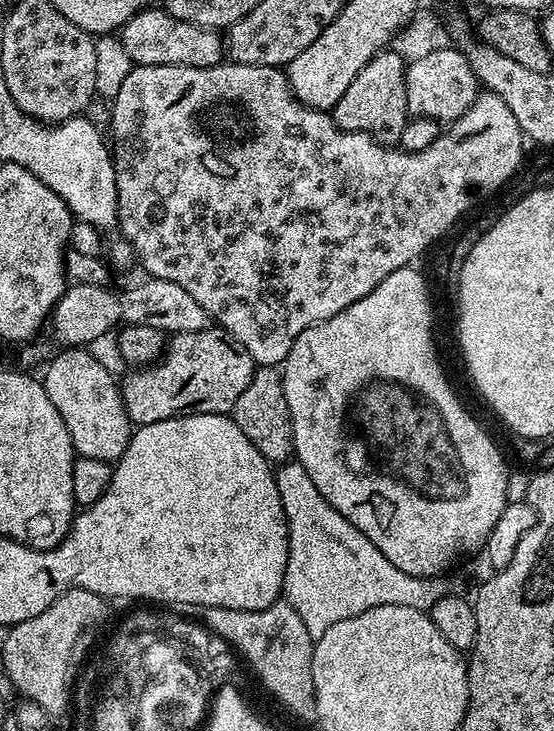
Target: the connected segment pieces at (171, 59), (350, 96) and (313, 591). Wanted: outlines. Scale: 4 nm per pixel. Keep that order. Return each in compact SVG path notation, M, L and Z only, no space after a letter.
M151 7L136 12L130 22L120 31L122 48L133 65L186 65L206 69L223 63L226 44L219 31L182 22L167 12L167 9Z
M393 50L379 52L362 70L358 70L358 78L350 82L346 94L338 98L338 102L330 109L332 121L344 132L366 132L374 137L375 143L385 146L399 145L402 130L408 124L410 113L406 102L406 82L403 60Z
M291 460L281 465L274 475L288 530L288 561L282 596L291 608L298 610L298 618L302 618L313 638L326 634L334 622L354 618L354 614L366 614L366 610L374 610L374 606L406 606L416 602L420 592L416 588L408 588L408 584L416 584L418 577L406 574L406 570L398 570L398 566L394 566L394 562L390 562L390 558L386 558L386 554L382 554L382 550L378 550L378 546L374 546L362 530L342 518L342 514L338 514L338 510L334 510L322 494L318 494L318 488L310 481L299 461Z

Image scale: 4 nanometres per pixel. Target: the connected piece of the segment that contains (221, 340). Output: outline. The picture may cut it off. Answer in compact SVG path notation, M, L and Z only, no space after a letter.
M209 326L197 332L177 332L167 341L159 363L129 371L123 377L125 380L120 384L120 396L124 399L129 420L136 426L169 420L172 416L223 416L231 413L234 402L238 402L242 390L249 386L255 369L256 363L251 354L219 326Z

